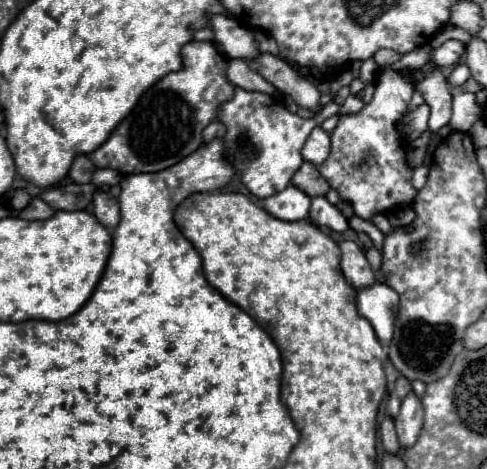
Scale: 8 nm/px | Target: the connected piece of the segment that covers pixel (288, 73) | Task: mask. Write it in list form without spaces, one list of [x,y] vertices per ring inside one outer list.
[[[258,53],[254,59],[248,59],[248,65],[276,89],[290,95],[300,107],[318,109],[318,99],[320,99],[318,87],[308,79],[300,77],[298,71],[280,57],[272,53]]]

